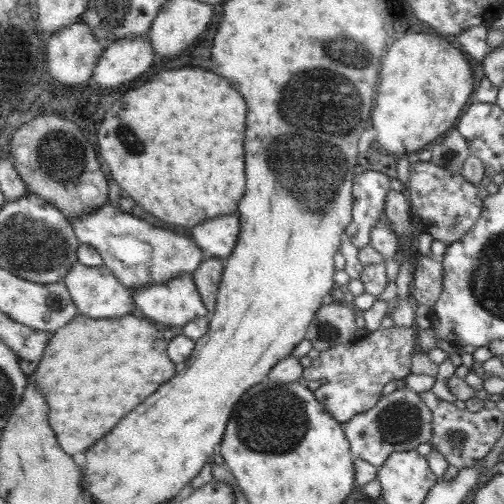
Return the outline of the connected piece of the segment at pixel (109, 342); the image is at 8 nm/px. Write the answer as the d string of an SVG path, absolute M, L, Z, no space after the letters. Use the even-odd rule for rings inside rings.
M77 314L66 326L60 327L58 330L52 333L46 349L44 349L43 357L41 358L40 366L36 368L36 372L33 372L32 379L36 380L36 386L40 390L40 394L44 396L44 400L48 402L48 424L52 426L54 434L56 434L56 440L60 444L60 448L74 456L78 452L84 452L86 448L90 448L92 444L96 444L106 432L110 432L114 428L116 422L120 422L120 418L124 414L128 414L130 410L134 410L140 402L144 402L144 398L148 398L162 382L170 380L176 373L176 368L174 362L170 362L168 354L166 354L166 340L160 336L160 332L154 328L154 326L148 326L148 324L153 324L153 322L148 322L149 319L146 319L144 316L139 314L126 315L120 318L90 318L89 316Z

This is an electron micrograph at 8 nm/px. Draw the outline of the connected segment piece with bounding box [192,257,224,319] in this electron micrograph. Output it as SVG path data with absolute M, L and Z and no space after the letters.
M206 257L192 273L194 284L204 306L208 309L208 319L212 318L215 311L217 292L224 270L223 265L223 261L218 258Z

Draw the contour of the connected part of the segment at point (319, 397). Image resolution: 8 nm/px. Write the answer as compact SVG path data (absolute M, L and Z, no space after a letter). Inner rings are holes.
M381 326L361 338L320 351L320 355L312 359L312 364L308 368L303 368L301 381L326 378L326 384L314 391L313 396L336 422L344 426L354 416L374 408L383 397L382 391L388 382L397 380L401 383L411 373L412 355L418 348L414 327Z

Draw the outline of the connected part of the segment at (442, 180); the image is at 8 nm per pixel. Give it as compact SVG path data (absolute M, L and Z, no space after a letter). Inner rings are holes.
M430 161L412 163L409 171L409 188L405 187L403 192L420 218L419 230L447 245L460 240L482 214L483 201L478 197L477 185L468 182L461 173L451 172Z

